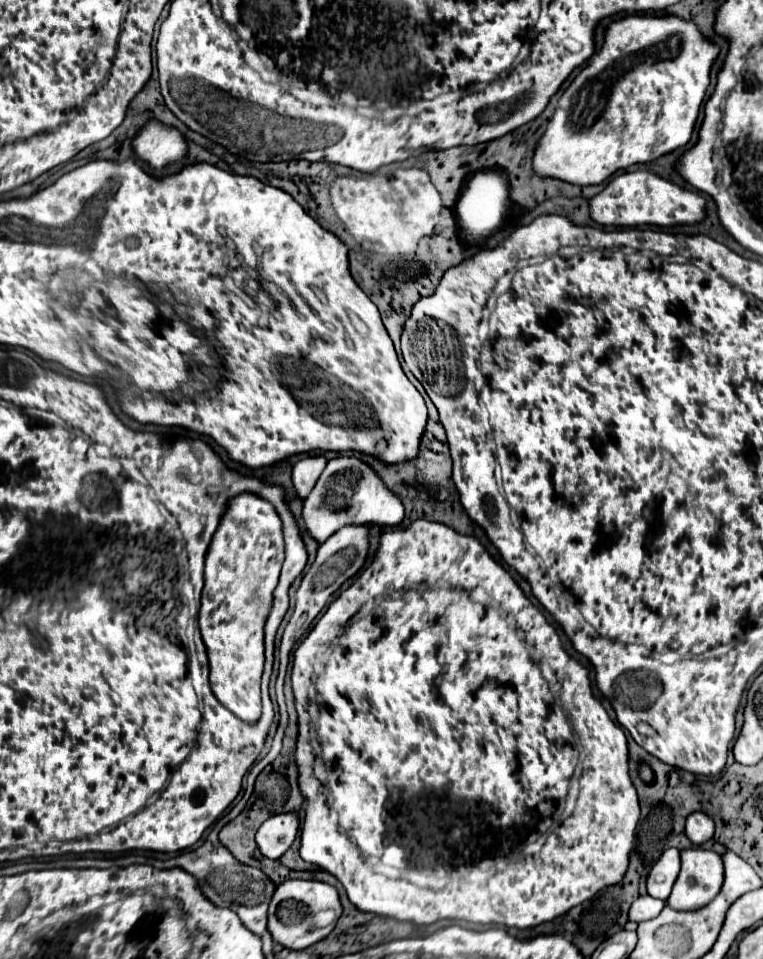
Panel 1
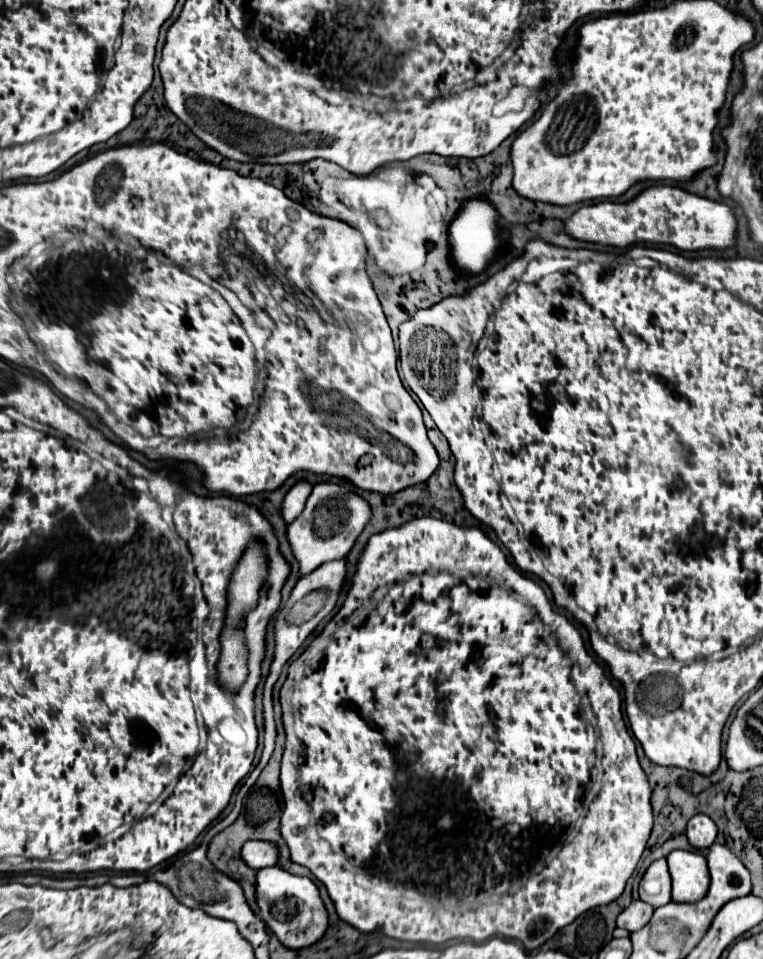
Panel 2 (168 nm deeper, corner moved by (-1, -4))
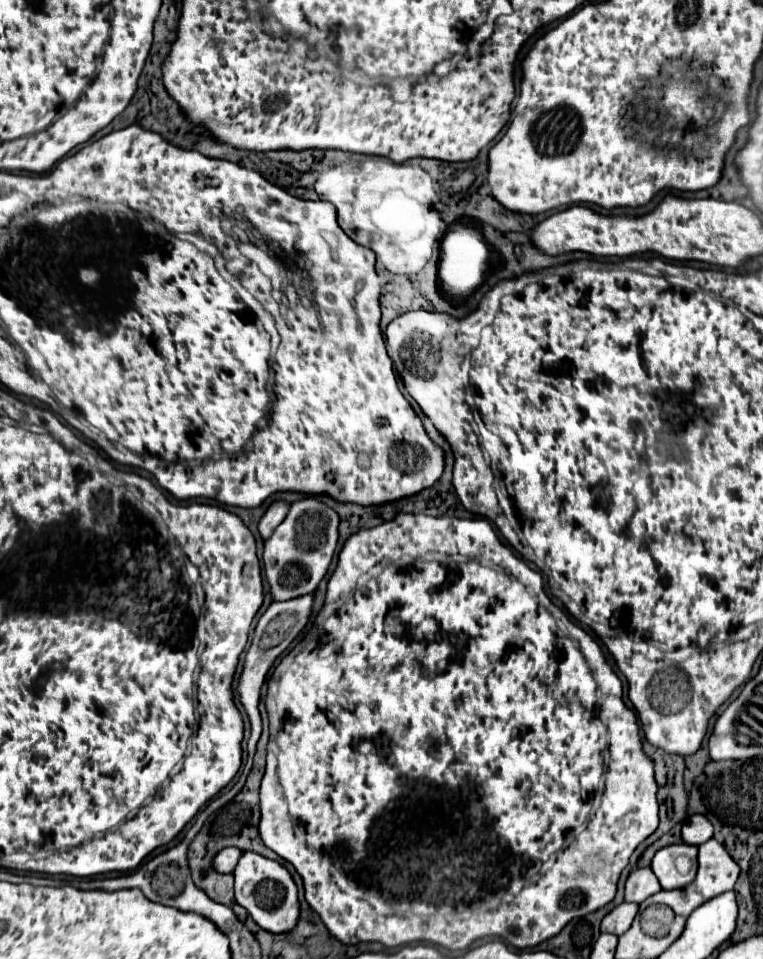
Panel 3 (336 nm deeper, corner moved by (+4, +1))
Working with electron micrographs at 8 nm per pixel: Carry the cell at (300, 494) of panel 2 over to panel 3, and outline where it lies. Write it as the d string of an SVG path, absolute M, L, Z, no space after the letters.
M276 501L274 505L268 507L268 511L264 513L264 517L258 525L262 539L268 539L274 533L274 529L284 521L288 511L290 511L290 503L286 503L286 501Z

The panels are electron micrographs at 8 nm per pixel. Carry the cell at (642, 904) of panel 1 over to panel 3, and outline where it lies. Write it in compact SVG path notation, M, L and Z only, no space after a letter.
M626 901L620 903L602 919L602 933L614 933L614 935L626 933L630 929L636 913L638 913L636 903L626 903Z

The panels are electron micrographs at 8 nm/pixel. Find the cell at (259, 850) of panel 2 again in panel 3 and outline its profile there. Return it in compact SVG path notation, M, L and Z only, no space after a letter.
M226 847L222 849L216 859L214 859L214 869L218 869L220 873L232 873L234 867L238 865L238 859L244 855L242 849L238 847Z

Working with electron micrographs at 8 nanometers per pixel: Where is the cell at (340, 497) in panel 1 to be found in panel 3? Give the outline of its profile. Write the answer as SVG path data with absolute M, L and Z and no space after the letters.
M306 495L298 503L292 503L286 519L264 543L264 573L274 601L300 597L318 587L330 567L338 543L338 525L338 513L316 495Z

